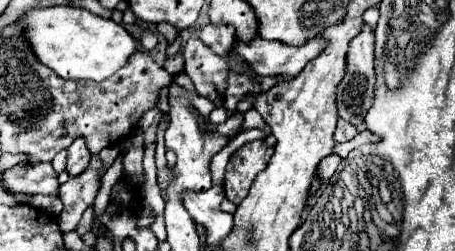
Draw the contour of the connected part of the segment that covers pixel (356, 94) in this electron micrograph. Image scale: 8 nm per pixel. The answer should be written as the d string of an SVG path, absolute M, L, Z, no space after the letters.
M365 25L363 31L353 39L349 45L349 63L345 79L341 81L341 87L337 89L337 109L339 117L349 121L355 127L361 127L365 123L365 115L373 105L373 89L375 89L375 35Z

